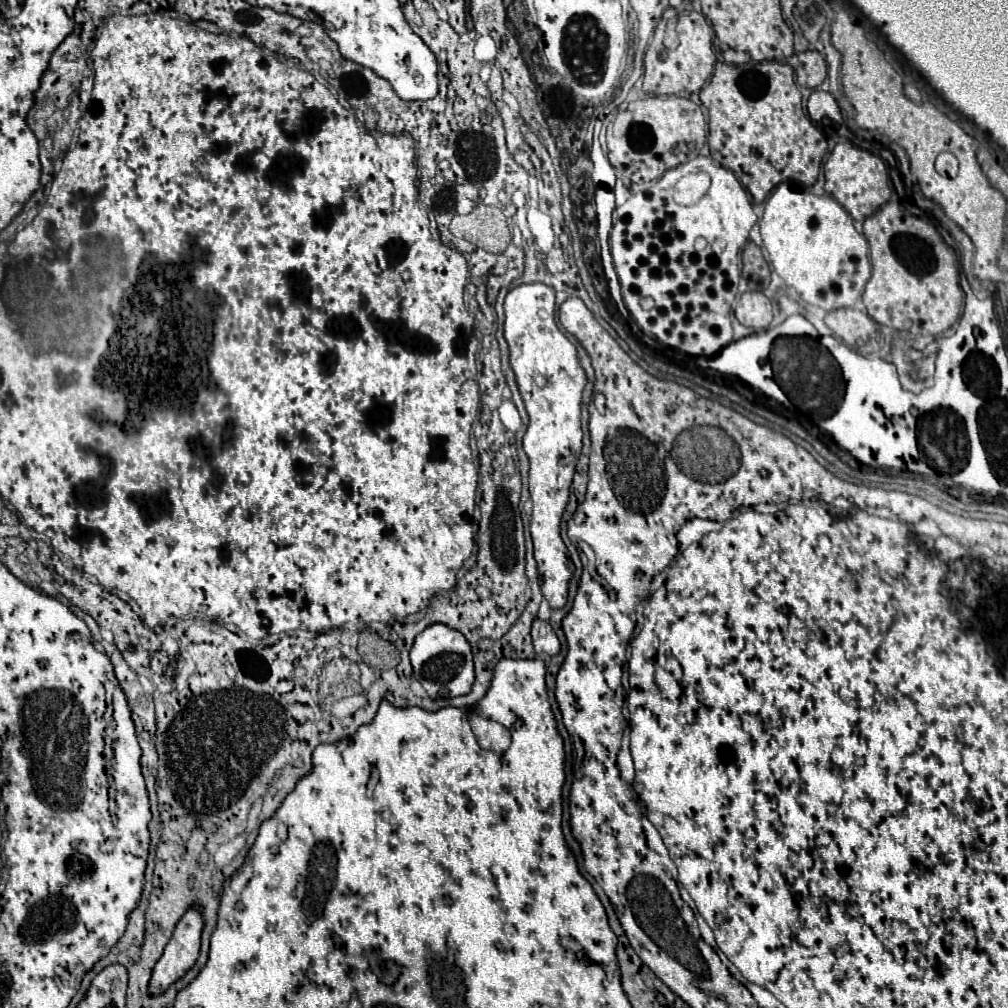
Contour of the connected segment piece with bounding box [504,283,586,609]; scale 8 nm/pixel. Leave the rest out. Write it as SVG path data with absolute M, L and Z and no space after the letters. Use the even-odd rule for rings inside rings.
M544 283L514 287L504 299L504 337L510 347L510 365L524 399L530 423L524 433L524 453L530 459L528 487L534 501L530 533L534 541L534 559L538 563L540 589L552 609L566 605L572 563L564 541L560 539L560 519L568 503L570 483L582 449L580 405L586 385L574 345L558 329L554 317L554 291Z

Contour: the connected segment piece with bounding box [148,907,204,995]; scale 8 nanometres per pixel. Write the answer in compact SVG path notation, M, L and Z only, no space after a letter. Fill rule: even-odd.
M190 907L184 913L184 917L178 921L172 939L164 949L162 959L154 967L148 987L152 995L158 995L164 989L168 989L196 963L200 953L202 929L204 929L204 919L200 915L200 907Z

